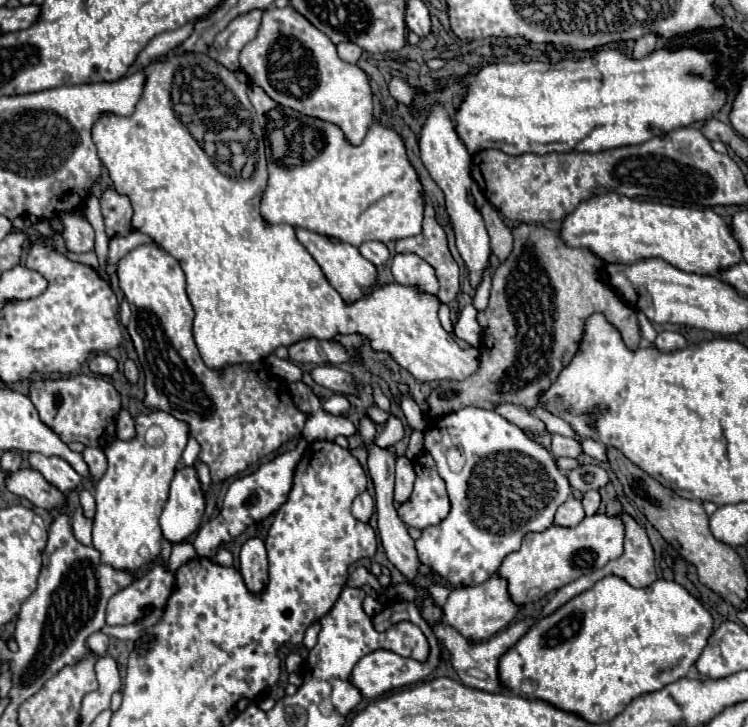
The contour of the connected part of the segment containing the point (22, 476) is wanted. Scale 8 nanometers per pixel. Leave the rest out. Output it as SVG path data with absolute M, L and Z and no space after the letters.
M32 467L18 469L16 473L8 473L6 487L10 493L24 497L42 509L54 509L54 507L60 507L64 503L64 495Z

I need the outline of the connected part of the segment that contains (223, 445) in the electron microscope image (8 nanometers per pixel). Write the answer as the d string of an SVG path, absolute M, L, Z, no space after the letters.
M154 243L140 245L118 261L116 273L132 305L128 333L146 375L144 403L190 425L190 435L202 447L198 459L210 467L212 481L234 477L288 439L300 437L306 415L294 407L286 385L272 379L264 383L264 375L248 363L222 373L202 363L192 339L194 309L186 295L186 277L172 255Z

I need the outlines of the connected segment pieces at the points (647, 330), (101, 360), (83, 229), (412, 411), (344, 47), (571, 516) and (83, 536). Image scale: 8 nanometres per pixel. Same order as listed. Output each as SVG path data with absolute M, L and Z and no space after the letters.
M638 311L638 323L640 323L642 335L644 335L644 337L646 337L650 343L654 343L654 339L656 339L656 331L654 331L652 323L648 321L648 317L646 317L642 311Z
M96 353L88 359L88 367L96 375L112 375L118 369L118 361L108 353Z
M62 215L62 221L64 221L62 237L70 251L74 253L94 251L94 229L86 219L78 215Z
M400 383L398 385L398 389L400 389L400 393L402 393L402 411L404 411L404 415L406 415L406 421L408 421L408 425L412 427L412 429L426 429L426 423L424 423L424 419L422 419L422 411L420 411L420 407L416 405L416 401L412 399L412 395L410 395L410 391L408 391L408 385L406 383Z
M340 43L338 45L338 55L342 61L348 61L348 63L356 63L362 55L362 49L354 43Z
M570 497L570 499L566 499L566 501L558 507L554 523L556 523L556 525L562 525L562 527L574 527L574 525L578 525L582 519L584 519L584 509L582 509L580 499Z
M78 507L72 515L72 529L74 529L74 537L84 543L90 545L92 543L92 519L88 519L82 511L82 507Z

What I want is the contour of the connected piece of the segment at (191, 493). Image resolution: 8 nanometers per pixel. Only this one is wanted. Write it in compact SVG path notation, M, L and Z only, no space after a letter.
M180 467L170 483L170 497L160 515L160 527L170 543L192 537L204 515L204 493L194 467Z

